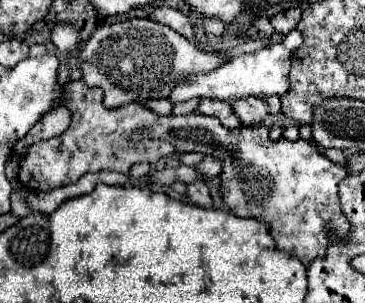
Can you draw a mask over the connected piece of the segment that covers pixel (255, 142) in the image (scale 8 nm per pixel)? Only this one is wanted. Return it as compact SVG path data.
M83 80L69 82L63 86L64 105L71 112L71 126L51 140L35 142L27 148L27 152L21 158L17 180L21 184L29 184L35 180L37 188L57 188L71 182L77 182L87 172L101 172L101 170L115 170L115 172L129 172L133 164L149 162L155 164L165 156L171 156L175 152L201 152L221 158L223 162L223 176L221 176L221 192L223 200L231 208L233 214L241 218L255 218L261 222L267 222L271 226L273 238L277 242L277 248L287 252L289 256L299 258L305 266L317 258L325 256L327 250L327 228L335 232L339 238L347 238L349 234L349 222L343 216L339 208L339 194L337 184L347 174L343 166L331 162L325 158L313 142L307 140L277 140L271 142L267 128L263 124L259 126L241 126L235 130L227 130L217 122L217 118L209 118L203 114L187 114L187 116L159 116L145 108L143 104L125 104L121 108L107 110L101 104L103 92L99 88L87 88Z

